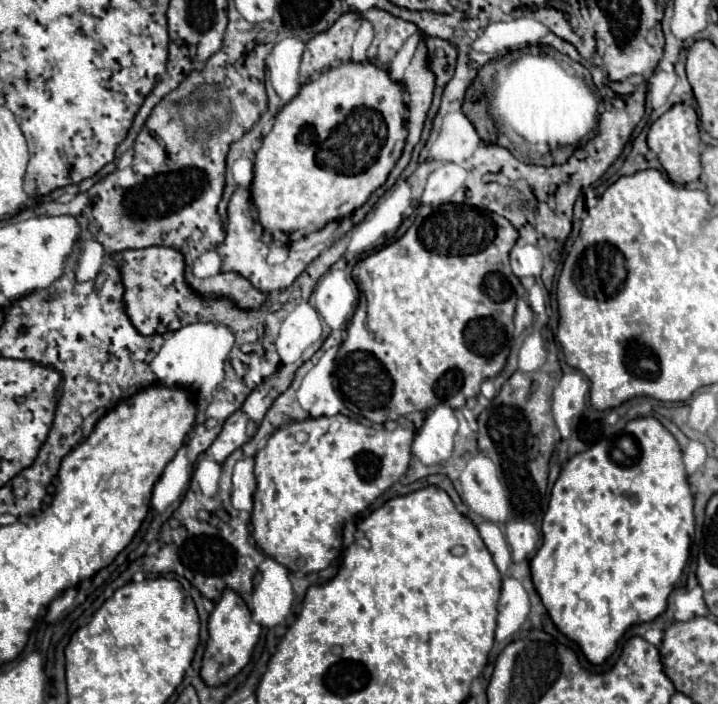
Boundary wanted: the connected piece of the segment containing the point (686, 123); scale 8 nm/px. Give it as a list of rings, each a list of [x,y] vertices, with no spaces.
[[[674,105],[660,119],[656,119],[648,131],[648,147],[658,155],[664,171],[670,181],[678,185],[686,185],[698,181],[702,173],[700,163],[700,133],[698,133],[698,115],[690,105]]]

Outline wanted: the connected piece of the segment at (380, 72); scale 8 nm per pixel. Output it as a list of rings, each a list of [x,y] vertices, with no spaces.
[[[346,61],[320,73],[318,79],[304,83],[300,93],[276,115],[274,127],[264,137],[264,143],[254,157],[252,201],[258,205],[258,219],[264,231],[270,231],[272,235],[282,231],[286,235],[286,239],[276,241],[296,241],[322,229],[328,221],[348,217],[356,207],[366,203],[370,193],[386,181],[402,155],[408,135],[402,109],[406,109],[404,87],[398,81],[392,81],[388,69],[374,61]]]

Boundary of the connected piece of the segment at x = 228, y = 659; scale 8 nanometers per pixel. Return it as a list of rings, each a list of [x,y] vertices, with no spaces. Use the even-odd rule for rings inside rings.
[[[226,589],[222,593],[220,601],[216,603],[214,611],[210,613],[208,631],[210,631],[210,641],[206,645],[206,653],[202,659],[200,677],[208,687],[220,687],[220,685],[228,683],[234,675],[238,675],[250,663],[250,657],[254,653],[254,647],[258,643],[262,629],[258,627],[258,623],[252,621],[250,609],[242,601],[242,597],[238,597],[234,591]],[[234,663],[238,663],[238,667],[234,667]]]

